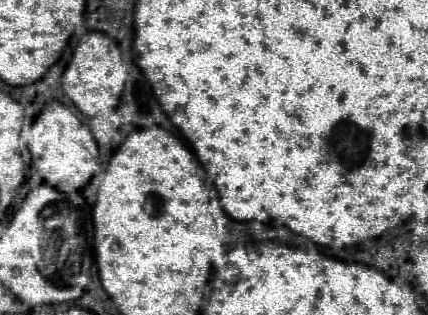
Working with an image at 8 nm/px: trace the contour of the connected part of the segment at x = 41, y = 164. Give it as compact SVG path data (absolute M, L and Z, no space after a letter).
M52 101L42 109L42 113L32 121L30 129L24 129L22 141L32 153L36 173L48 185L66 195L82 189L100 169L94 133L78 119L70 107L60 101Z

